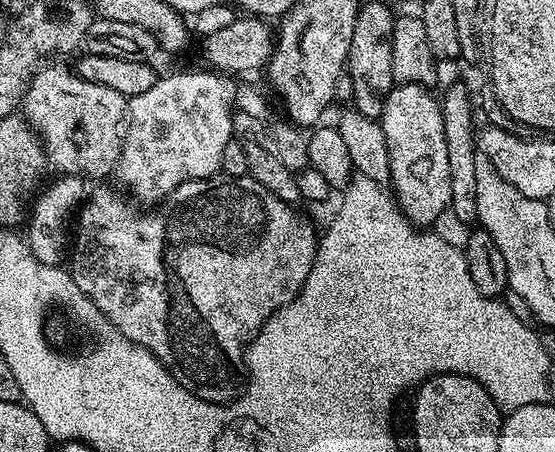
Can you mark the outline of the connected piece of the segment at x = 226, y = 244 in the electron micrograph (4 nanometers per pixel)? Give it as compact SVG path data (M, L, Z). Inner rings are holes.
M214 177L212 179L192 179L191 181L187 181L183 185L176 187L174 191L167 196L167 198L161 200L159 205L154 206L152 209L145 209L145 212L143 212L142 215L140 215L140 213L132 207L132 205L134 206L132 202L129 202L130 204L125 203L124 197L126 198L126 196L124 194L121 194L122 196L116 195L111 188L101 186L105 185L94 186L97 188L95 188L94 191L92 188L92 190L88 192L87 198L84 202L82 202L75 215L75 234L71 239L71 258L67 263L67 270L69 274L72 275L75 285L79 285L81 292L93 302L95 309L99 309L99 313L102 317L109 321L110 325L112 325L114 329L116 329L119 333L123 333L123 337L127 337L131 341L135 341L135 345L143 345L143 349L147 349L151 352L151 354L153 354L154 357L156 357L157 360L159 360L162 365L164 365L167 370L173 374L175 381L179 381L183 386L185 386L186 389L188 389L188 391L195 393L195 397L199 397L208 403L232 403L233 400L237 398L243 387L242 363L245 348L252 343L253 336L260 331L261 326L263 326L263 324L266 323L278 309L281 307L286 307L286 305L289 304L295 296L297 296L299 289L307 281L307 273L311 273L313 263L317 260L317 245L319 242L318 232L313 232L312 225L309 224L299 212L297 212L298 208L294 206L294 204L284 203L282 199L275 197L275 193L271 193L271 189L267 189L263 185L259 185L259 181L255 181L254 179L248 177Z

